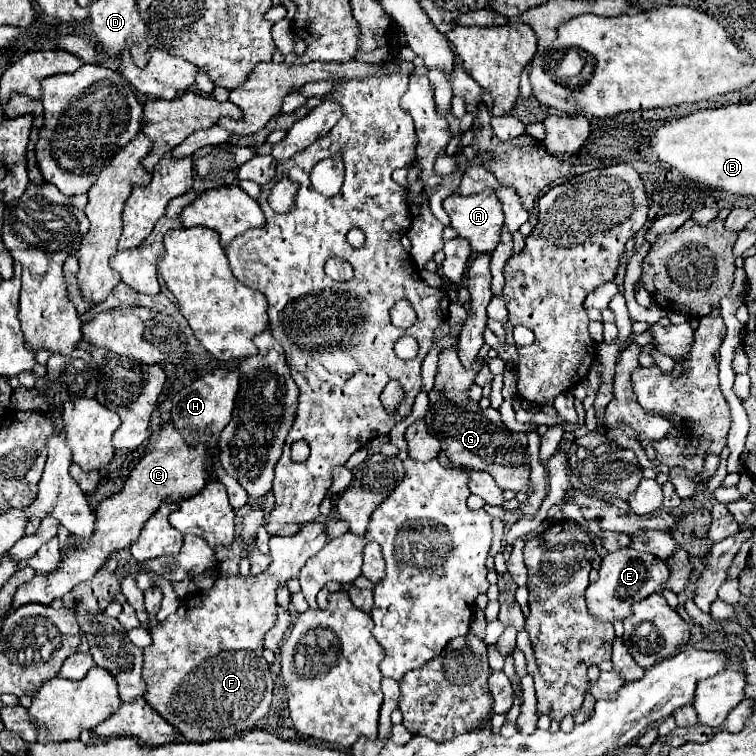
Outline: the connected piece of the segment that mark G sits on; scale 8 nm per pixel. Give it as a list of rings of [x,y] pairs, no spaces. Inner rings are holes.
[[[458,344],[444,348],[438,360],[438,372],[434,388],[430,390],[430,406],[424,416],[428,430],[440,440],[442,452],[458,468],[484,470],[494,476],[502,490],[526,492],[528,490],[528,436],[524,432],[512,432],[500,418],[500,412],[482,412],[478,402],[468,396],[474,376],[482,368],[482,360],[476,358],[472,368],[464,368],[458,358]]]

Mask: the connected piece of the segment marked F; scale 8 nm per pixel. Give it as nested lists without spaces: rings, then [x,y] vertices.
[[[308,522],[302,530],[294,536],[272,536],[270,550],[272,562],[266,572],[243,577],[218,576],[210,590],[200,590],[192,596],[186,596],[180,602],[176,614],[168,616],[164,624],[158,624],[150,630],[152,644],[144,648],[144,666],[142,678],[148,686],[144,700],[158,710],[172,726],[180,730],[180,734],[190,742],[204,742],[204,740],[218,740],[228,736],[238,736],[266,716],[270,702],[274,680],[268,668],[268,662],[262,660],[264,650],[264,634],[274,626],[278,616],[276,592],[284,586],[290,578],[296,578],[300,568],[306,564],[308,558],[316,556],[328,544],[328,532],[324,522]]]

